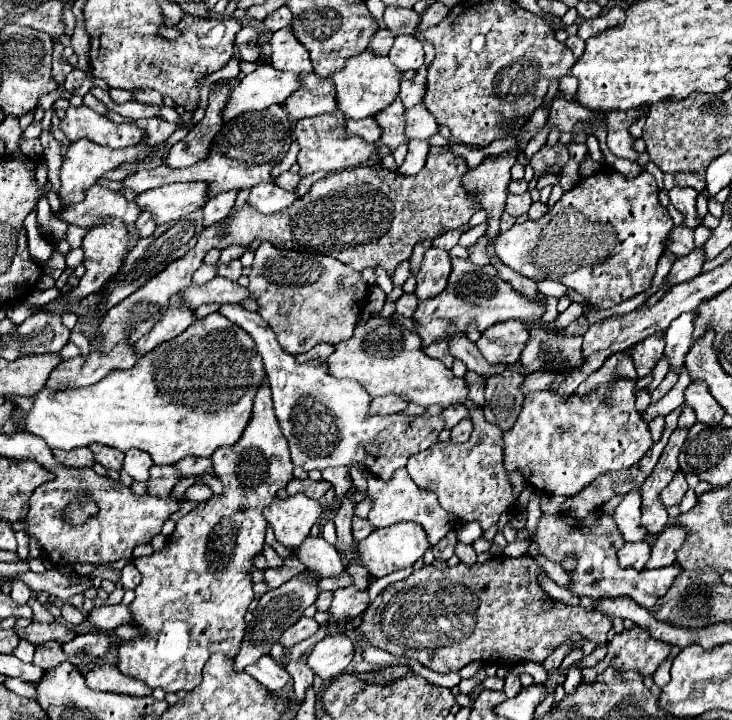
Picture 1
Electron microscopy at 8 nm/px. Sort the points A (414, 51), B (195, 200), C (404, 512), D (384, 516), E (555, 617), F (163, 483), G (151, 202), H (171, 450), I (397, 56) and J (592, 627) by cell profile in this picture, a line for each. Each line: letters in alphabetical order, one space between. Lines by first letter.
A I
B G
C D
E J
F
H

